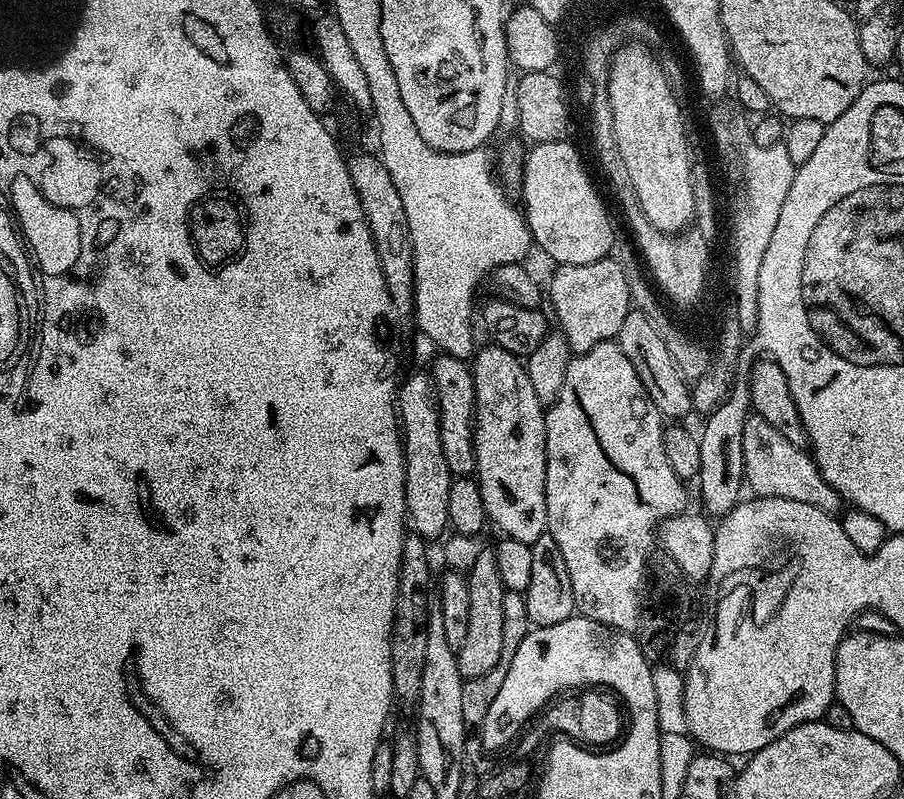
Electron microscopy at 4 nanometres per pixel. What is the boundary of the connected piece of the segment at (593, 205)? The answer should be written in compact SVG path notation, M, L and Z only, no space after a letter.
M567 139L555 140L532 144L527 149L522 177L522 211L535 247L548 252L557 265L598 262L613 251L612 220L599 190L592 185L580 161L579 150L568 143Z

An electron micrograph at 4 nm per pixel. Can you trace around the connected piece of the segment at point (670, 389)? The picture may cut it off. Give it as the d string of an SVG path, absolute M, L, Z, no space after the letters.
M629 310L626 314L626 322L622 322L622 330L615 341L620 345L622 354L630 358L634 370L638 370L638 378L642 378L642 386L646 386L646 394L650 394L661 416L665 418L673 416L673 421L680 422L684 420L683 416L694 408L693 389L671 357L665 337L660 336L651 319L653 317L645 311Z

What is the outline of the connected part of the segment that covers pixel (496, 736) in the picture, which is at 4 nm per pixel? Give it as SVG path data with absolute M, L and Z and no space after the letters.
M579 614L554 622L554 626L533 627L518 645L514 662L510 662L510 670L506 670L502 690L498 690L490 711L478 725L480 740L488 748L502 749L503 740L516 732L519 719L525 720L537 705L569 689L573 682L593 678L621 689L632 714L662 714L662 704L656 697L656 680L647 659L649 657L635 635L619 632L617 628Z

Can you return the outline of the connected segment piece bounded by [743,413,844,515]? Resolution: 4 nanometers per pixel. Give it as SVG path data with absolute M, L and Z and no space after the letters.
M756 413L749 416L743 428L743 462L745 483L749 489L752 488L753 495L789 498L790 501L817 506L832 515L837 515L843 507L844 502L840 495L822 478L811 455L787 441L774 426Z

